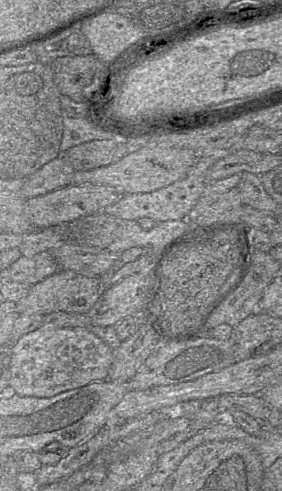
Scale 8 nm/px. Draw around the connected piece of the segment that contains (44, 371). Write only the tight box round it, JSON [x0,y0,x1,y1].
[9,323,113,398]

